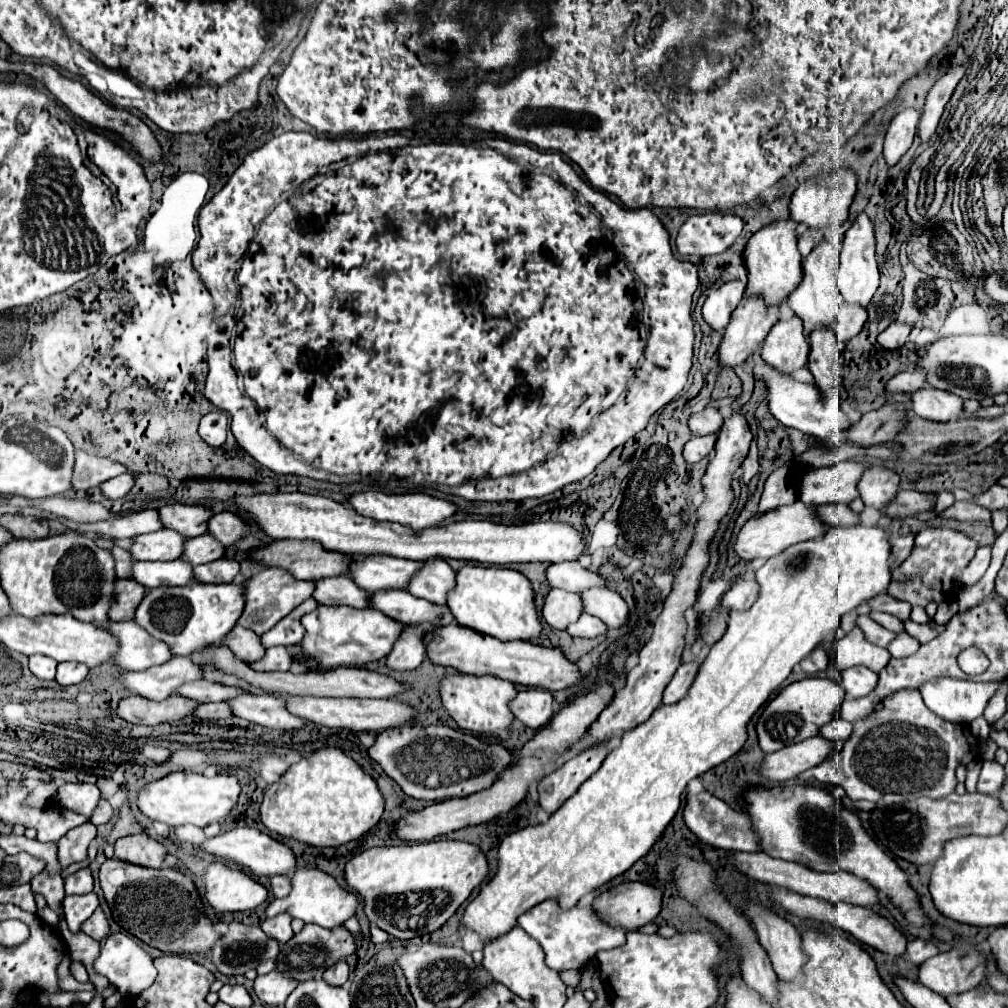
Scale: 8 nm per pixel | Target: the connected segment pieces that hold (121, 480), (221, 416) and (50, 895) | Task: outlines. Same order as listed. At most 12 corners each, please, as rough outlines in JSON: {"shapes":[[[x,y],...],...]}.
{"shapes":[[[135,473],[113,477],[101,485],[107,499],[125,497],[135,485]],[[207,413],[201,419],[199,435],[219,447],[227,437],[227,415]],[[37,875],[31,881],[35,893],[45,897],[47,905],[57,913],[64,916],[59,911],[63,901],[61,875]]]}

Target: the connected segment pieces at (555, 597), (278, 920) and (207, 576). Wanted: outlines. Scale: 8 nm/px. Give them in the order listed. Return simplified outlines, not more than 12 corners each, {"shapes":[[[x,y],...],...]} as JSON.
{"shapes":[[[551,589],[543,619],[567,629],[581,615],[577,593]],[[281,913],[265,919],[267,937],[285,943],[293,937],[291,917]],[[217,559],[193,569],[195,581],[231,583],[239,573],[233,559]]]}

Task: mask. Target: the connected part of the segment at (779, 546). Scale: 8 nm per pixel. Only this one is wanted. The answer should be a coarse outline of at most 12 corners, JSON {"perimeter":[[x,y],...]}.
{"perimeter":[[797,501],[751,517],[733,549],[769,559],[825,533]]}

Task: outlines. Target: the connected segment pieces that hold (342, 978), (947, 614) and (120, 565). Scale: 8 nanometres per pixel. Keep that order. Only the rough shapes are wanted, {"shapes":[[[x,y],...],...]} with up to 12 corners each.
{"shapes":[[[345,961],[329,967],[323,979],[329,985],[345,985],[349,967]],[[955,599],[939,605],[935,621],[946,625],[959,613],[959,603]],[[113,545],[115,573],[127,579],[133,565],[131,553]]]}

